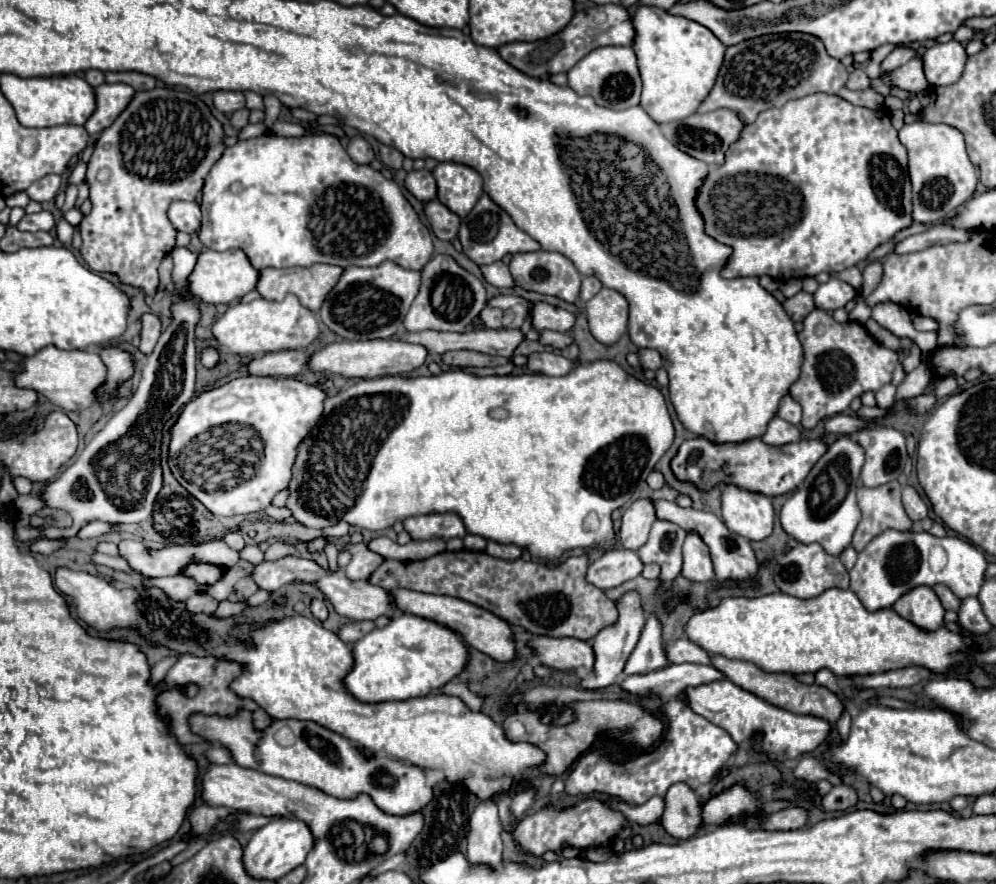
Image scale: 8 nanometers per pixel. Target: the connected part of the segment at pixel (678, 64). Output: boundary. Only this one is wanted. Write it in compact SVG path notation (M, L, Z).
M640 7L632 23L636 31L632 49L642 75L640 107L660 125L692 115L716 81L726 45L714 39L714 33L700 23L670 15L670 11L660 7Z

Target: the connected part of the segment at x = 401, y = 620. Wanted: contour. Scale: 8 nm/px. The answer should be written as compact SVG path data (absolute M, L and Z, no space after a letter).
M404 613L354 643L354 669L344 683L356 699L366 703L408 701L440 689L456 677L468 661L468 647L456 631L436 621Z

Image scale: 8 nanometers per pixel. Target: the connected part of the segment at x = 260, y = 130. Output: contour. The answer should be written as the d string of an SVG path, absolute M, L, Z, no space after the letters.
M262 123L258 124L247 124L244 128L242 128L238 134L238 139L247 140L255 137L262 136L269 132L269 129Z

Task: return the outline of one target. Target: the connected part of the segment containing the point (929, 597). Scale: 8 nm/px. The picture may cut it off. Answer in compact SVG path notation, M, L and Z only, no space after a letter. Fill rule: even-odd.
M914 587L914 591L902 595L902 599L898 599L892 609L924 631L934 631L944 625L944 607L932 587Z

